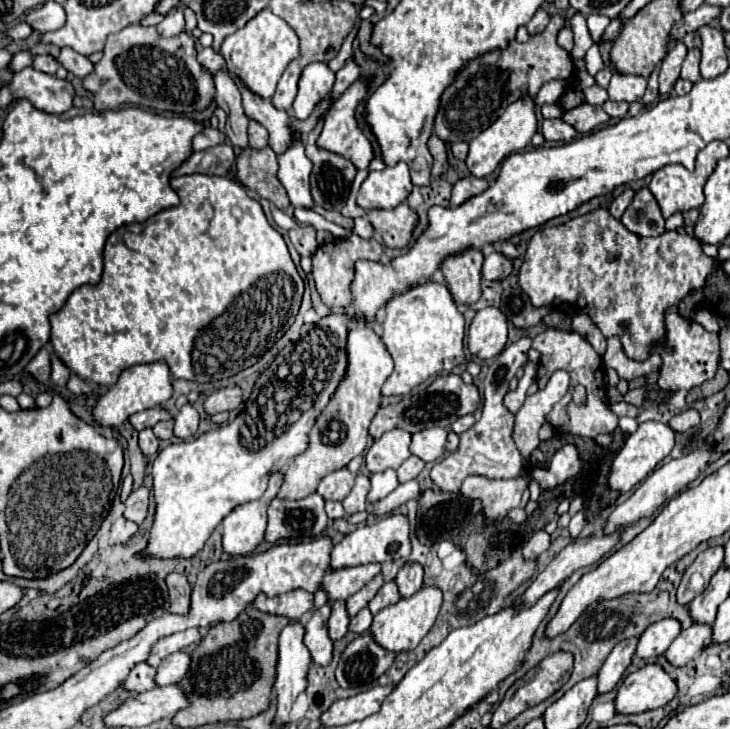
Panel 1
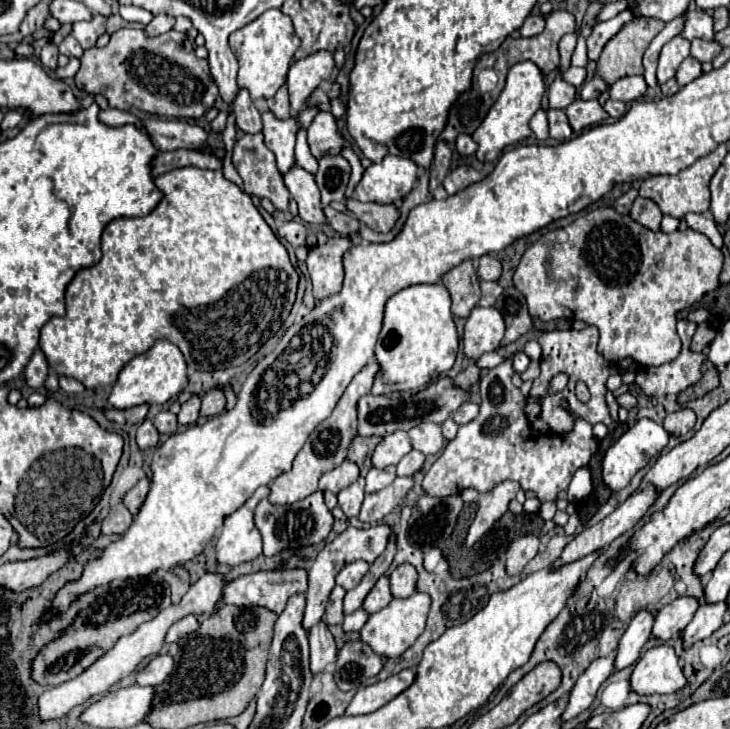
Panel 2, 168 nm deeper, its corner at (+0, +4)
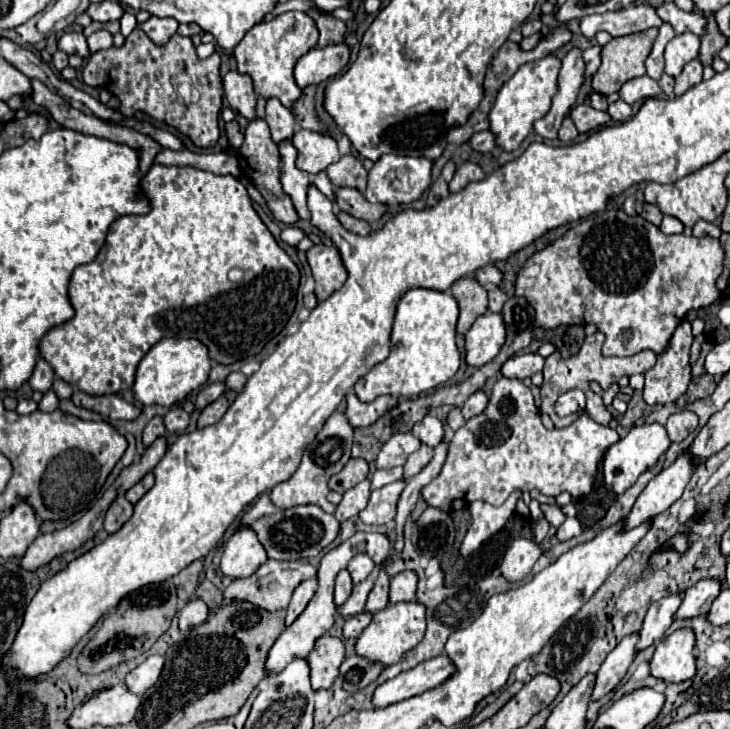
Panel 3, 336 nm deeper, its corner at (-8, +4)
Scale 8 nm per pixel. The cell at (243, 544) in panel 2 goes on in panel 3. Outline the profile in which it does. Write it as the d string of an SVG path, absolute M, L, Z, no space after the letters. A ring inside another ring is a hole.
M241 526L225 544L221 556L221 572L231 578L245 578L251 576L265 560L267 552L257 534L249 526Z

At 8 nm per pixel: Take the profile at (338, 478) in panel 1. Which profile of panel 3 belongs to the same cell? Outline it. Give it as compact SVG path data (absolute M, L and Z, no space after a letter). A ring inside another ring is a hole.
M351 458L351 460L347 462L347 466L345 466L339 474L331 476L329 488L343 494L345 490L349 490L349 488L353 488L355 484L359 484L361 480L365 480L365 478L367 478L367 472L369 472L367 462L363 462L361 458L357 458L357 460Z

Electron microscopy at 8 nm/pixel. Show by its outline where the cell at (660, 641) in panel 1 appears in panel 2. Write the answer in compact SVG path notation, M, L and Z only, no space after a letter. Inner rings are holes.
M691 596L675 598L673 602L669 602L657 612L653 636L661 640L671 640L679 636L685 630L685 626L691 622L697 608L699 608L697 598L691 598Z

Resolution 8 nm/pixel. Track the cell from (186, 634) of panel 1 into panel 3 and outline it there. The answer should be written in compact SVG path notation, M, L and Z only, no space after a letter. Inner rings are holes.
M193 598L185 606L181 606L181 610L177 612L177 618L179 618L179 630L187 632L193 626L199 626L207 620L207 606L203 600Z

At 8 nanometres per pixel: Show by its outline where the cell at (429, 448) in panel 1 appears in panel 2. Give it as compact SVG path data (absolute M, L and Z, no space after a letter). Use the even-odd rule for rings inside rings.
M421 422L419 426L413 426L409 430L409 438L413 442L413 448L423 454L437 454L445 442L441 426L435 422Z

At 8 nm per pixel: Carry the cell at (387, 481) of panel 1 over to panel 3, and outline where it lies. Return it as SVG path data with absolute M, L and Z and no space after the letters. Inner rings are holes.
M397 466L397 468L391 468L391 470L377 470L371 478L371 488L377 490L377 488L383 488L391 482L397 482L403 478L403 468Z

